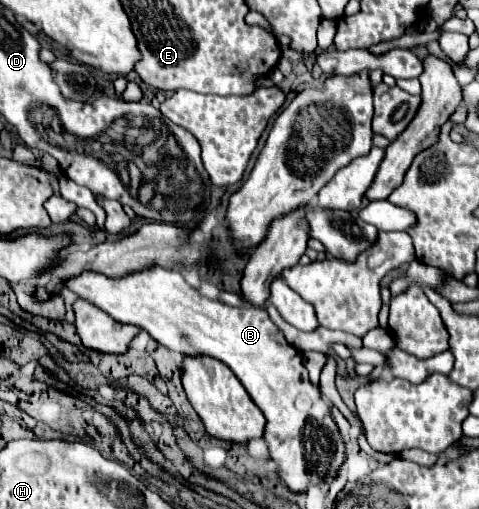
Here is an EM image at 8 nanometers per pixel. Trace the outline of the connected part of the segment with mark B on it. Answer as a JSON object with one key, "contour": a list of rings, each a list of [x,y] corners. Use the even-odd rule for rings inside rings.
{"contour":[[[159,265],[115,279],[103,273],[83,271],[77,277],[67,279],[65,287],[103,309],[115,321],[145,329],[157,343],[171,351],[183,355],[209,355],[229,365],[267,419],[265,439],[269,443],[269,457],[277,463],[279,475],[291,491],[305,491],[307,485],[315,481],[315,471],[319,471],[319,475],[323,473],[323,469],[315,469],[307,463],[305,439],[333,437],[333,443],[343,439],[331,417],[329,405],[309,381],[303,353],[285,341],[283,331],[269,319],[265,309],[237,309],[207,299],[193,289],[181,273]]]}

